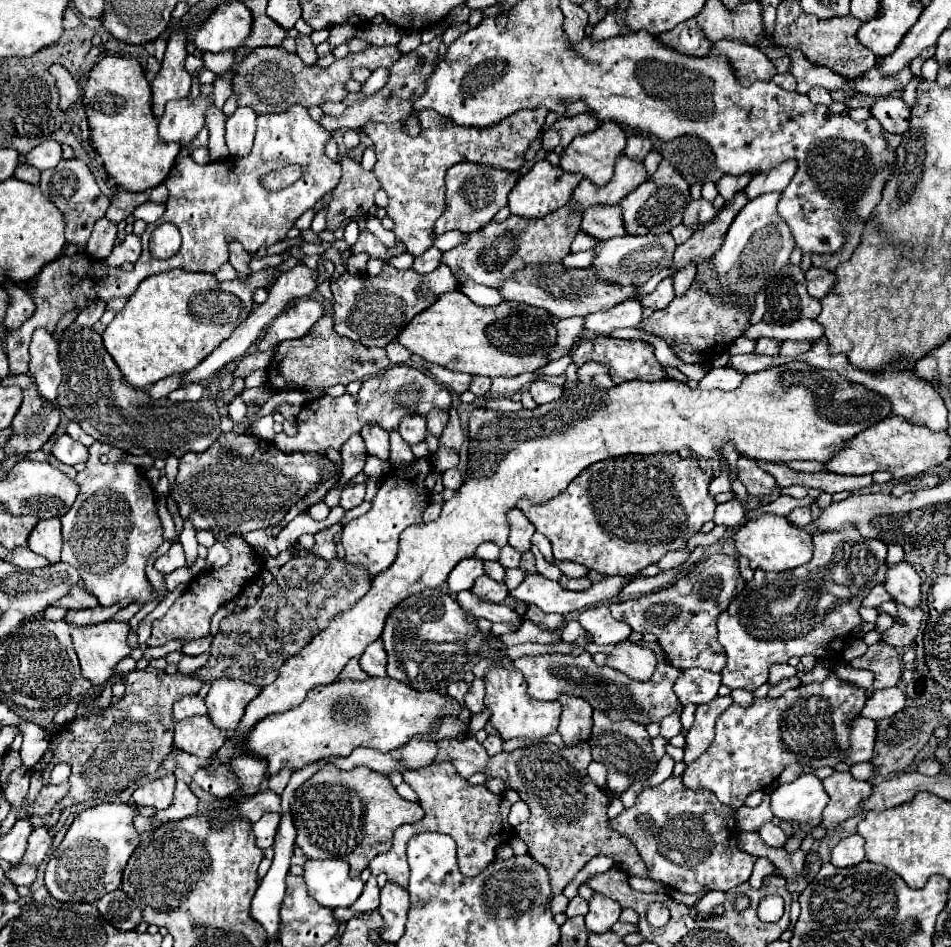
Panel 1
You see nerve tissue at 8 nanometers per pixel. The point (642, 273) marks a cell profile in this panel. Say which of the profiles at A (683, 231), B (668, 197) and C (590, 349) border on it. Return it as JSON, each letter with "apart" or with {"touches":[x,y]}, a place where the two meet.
{"A":{"touches":[673,239]},"B":{"touches":[648,233]},"C":"apart"}

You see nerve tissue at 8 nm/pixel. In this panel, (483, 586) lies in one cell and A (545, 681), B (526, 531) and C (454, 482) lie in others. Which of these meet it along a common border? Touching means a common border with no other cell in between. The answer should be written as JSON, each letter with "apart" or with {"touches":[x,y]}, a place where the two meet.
{"A":"apart","B":"apart","C":"apart"}

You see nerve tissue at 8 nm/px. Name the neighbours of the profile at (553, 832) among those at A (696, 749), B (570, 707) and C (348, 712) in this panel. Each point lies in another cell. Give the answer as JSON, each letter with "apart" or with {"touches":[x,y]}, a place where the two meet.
{"A":"apart","B":{"touches":[579,742]},"C":{"touches":[452,738]}}

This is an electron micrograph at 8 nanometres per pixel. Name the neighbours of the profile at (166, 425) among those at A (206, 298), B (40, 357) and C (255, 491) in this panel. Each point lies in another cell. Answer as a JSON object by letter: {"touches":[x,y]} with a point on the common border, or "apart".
{"A":{"touches":[118,367]},"B":{"touches":[60,370]},"C":{"touches":[202,451]}}

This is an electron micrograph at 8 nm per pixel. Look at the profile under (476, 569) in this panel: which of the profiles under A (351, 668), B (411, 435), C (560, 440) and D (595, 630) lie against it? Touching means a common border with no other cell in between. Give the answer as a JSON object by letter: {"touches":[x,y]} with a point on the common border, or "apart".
{"A":"apart","B":"apart","C":{"touches":[454,567]},"D":"apart"}

